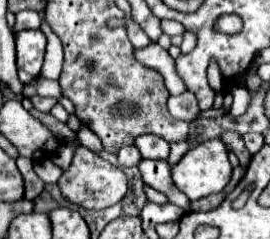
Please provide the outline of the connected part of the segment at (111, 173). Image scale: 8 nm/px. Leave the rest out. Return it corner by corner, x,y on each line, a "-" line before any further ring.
79,147
75,151
75,157
69,165
67,171
63,171
61,179
59,179
59,187
65,199
69,199
75,205
81,205
85,209
101,209
101,207
109,207
115,201
119,201
125,191
127,191
127,177
119,167
109,165
107,161
103,161
99,155
95,155
93,151
89,151
87,147

